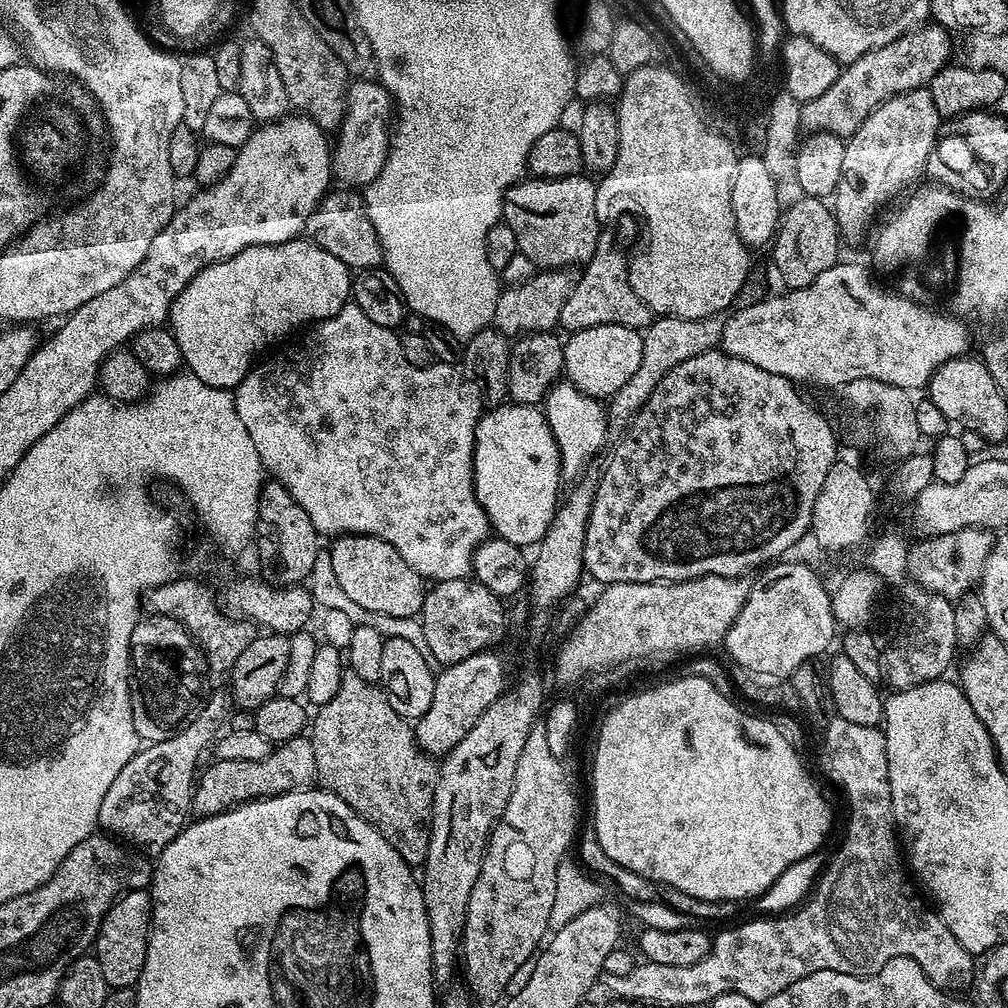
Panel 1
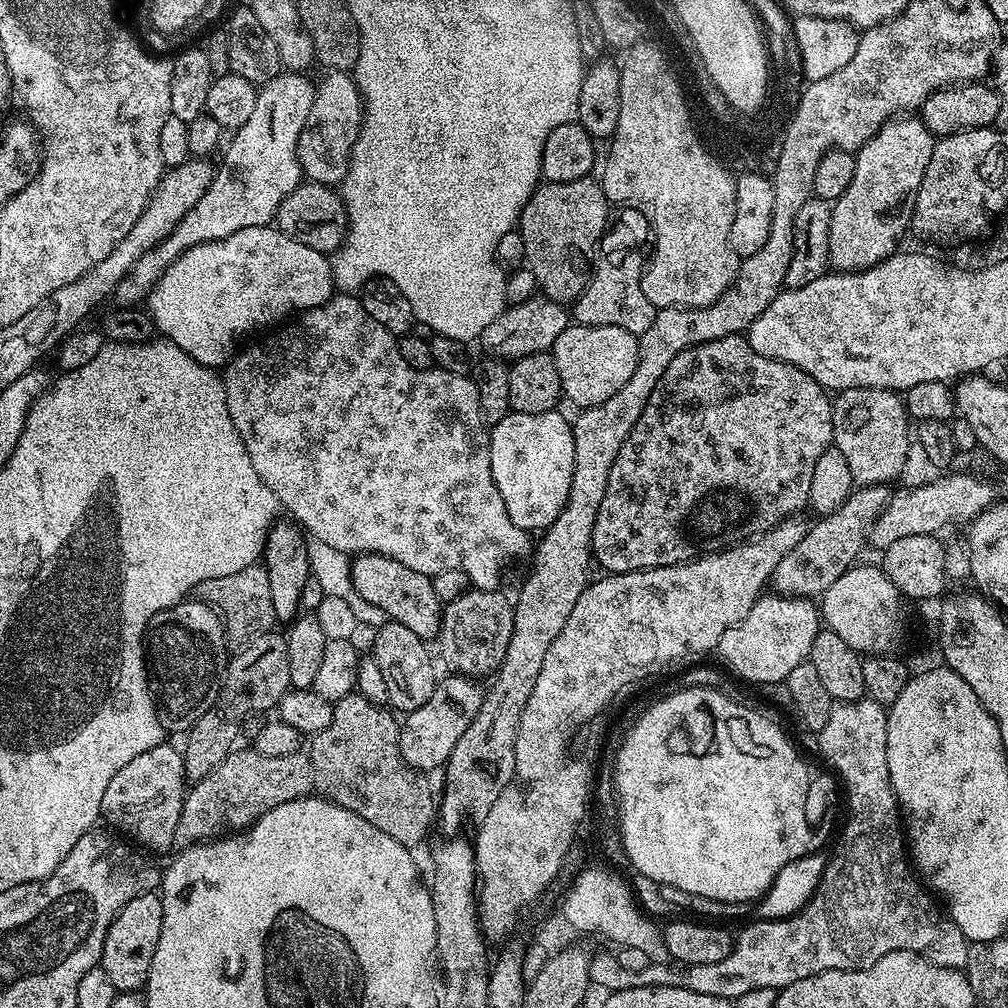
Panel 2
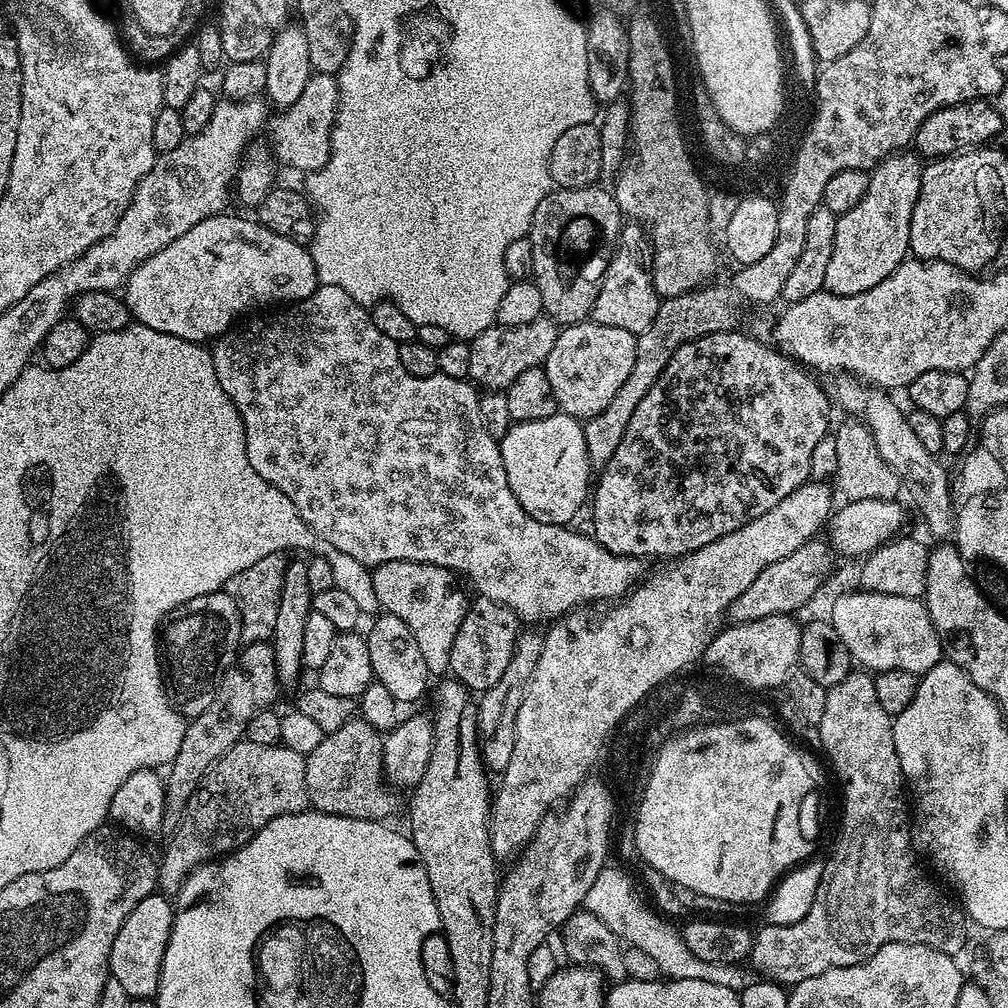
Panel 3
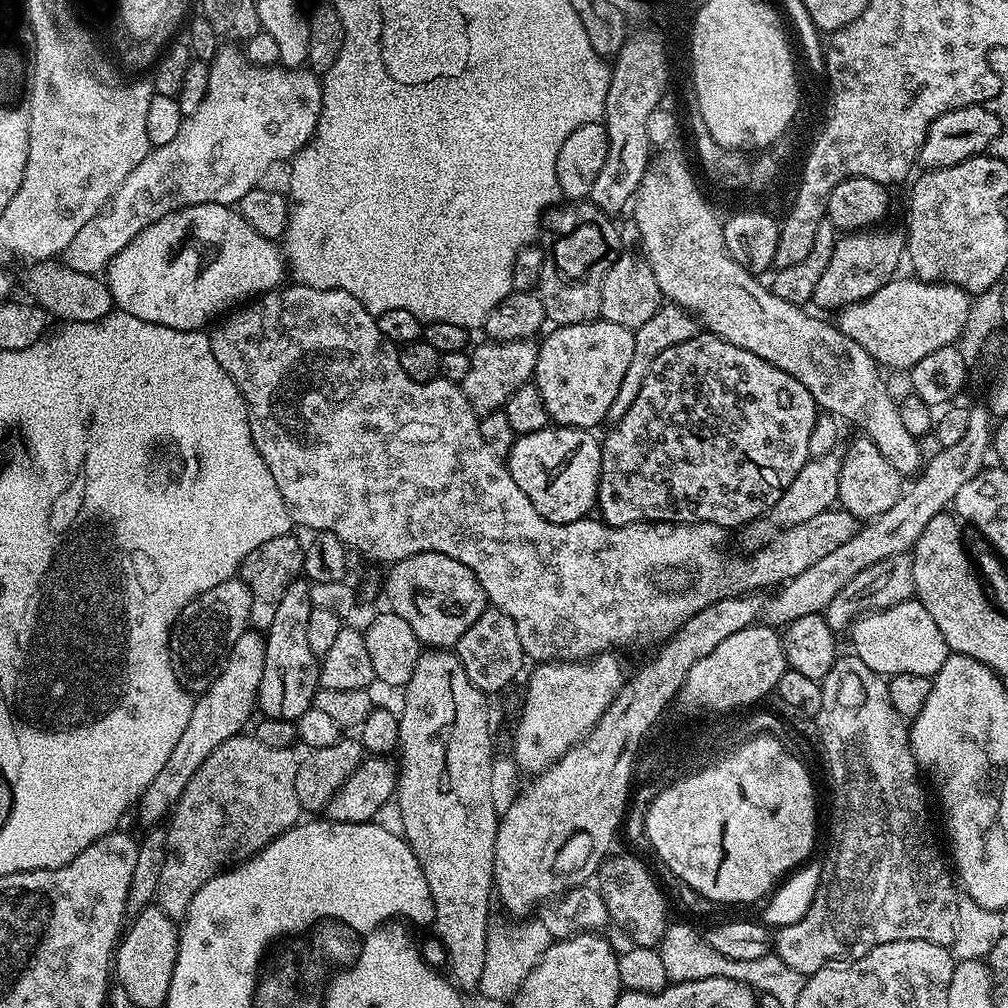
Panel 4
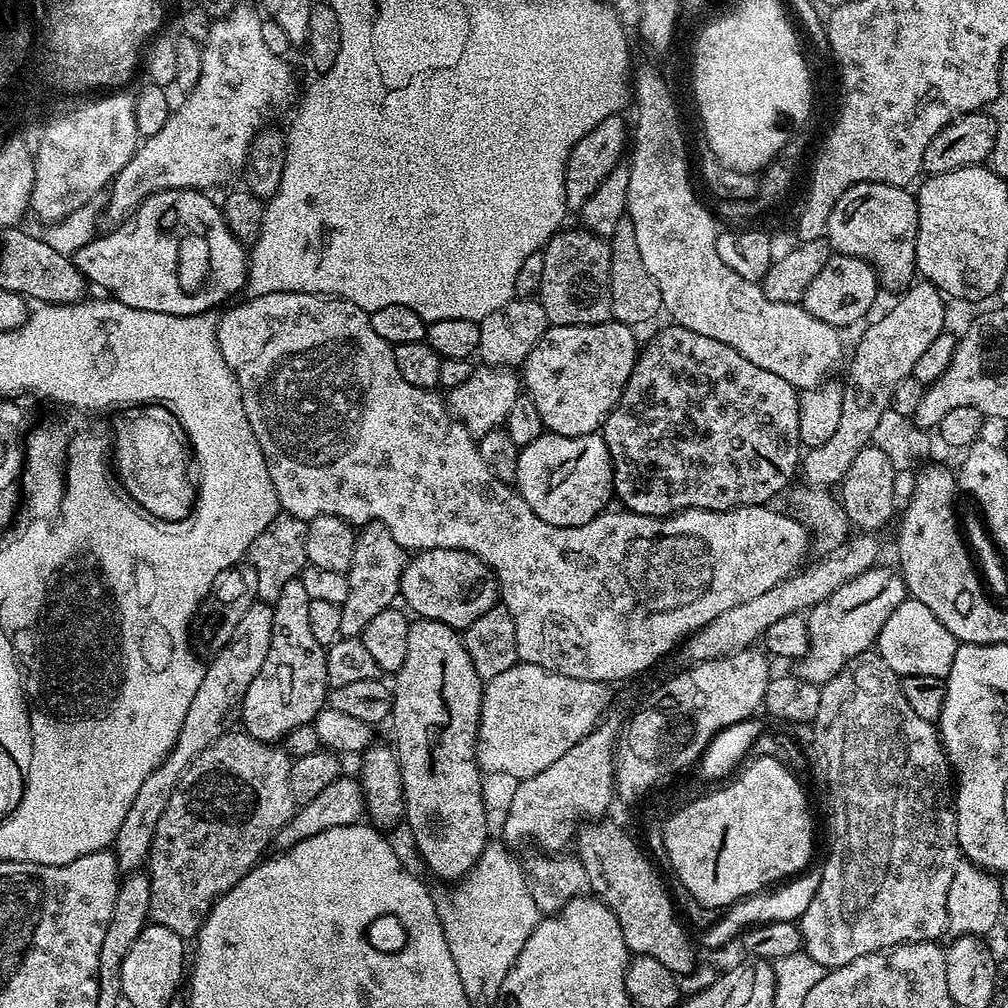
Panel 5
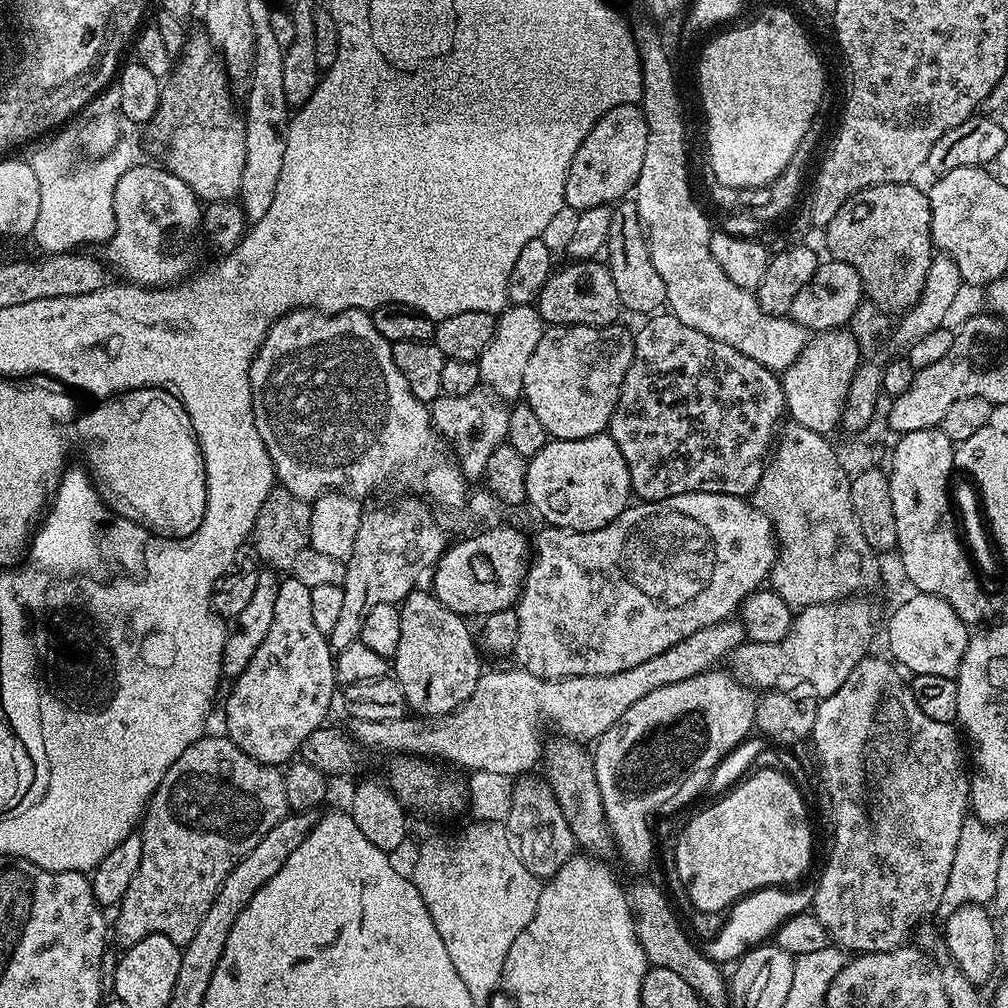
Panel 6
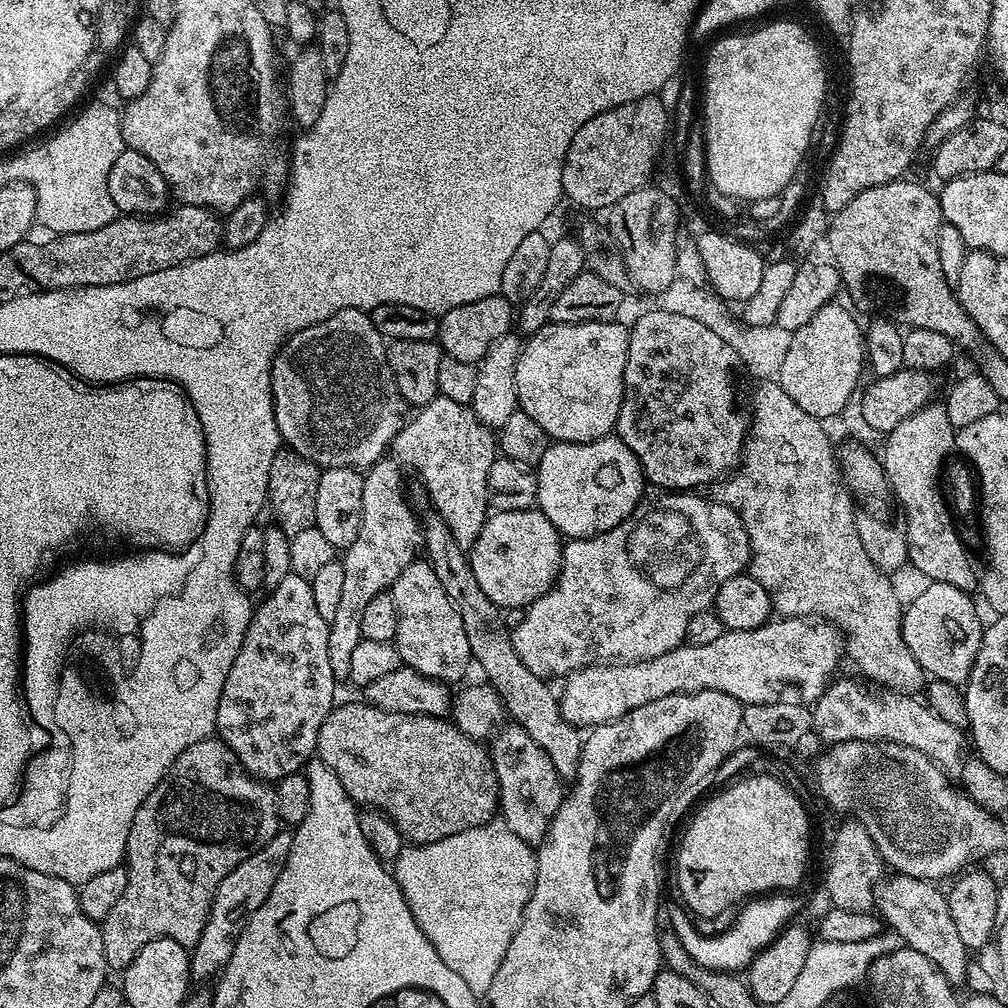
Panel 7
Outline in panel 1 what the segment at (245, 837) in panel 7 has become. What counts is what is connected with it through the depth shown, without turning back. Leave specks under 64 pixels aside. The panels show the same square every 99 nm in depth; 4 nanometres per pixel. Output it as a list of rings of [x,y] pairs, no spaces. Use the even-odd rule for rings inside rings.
[[[301,734],[273,747],[266,758],[258,762],[245,760],[216,760],[208,769],[199,773],[192,793],[192,807],[200,816],[213,816],[244,803],[259,800],[261,796],[277,796],[283,792],[295,792],[317,783],[314,766],[314,746],[307,735]]]

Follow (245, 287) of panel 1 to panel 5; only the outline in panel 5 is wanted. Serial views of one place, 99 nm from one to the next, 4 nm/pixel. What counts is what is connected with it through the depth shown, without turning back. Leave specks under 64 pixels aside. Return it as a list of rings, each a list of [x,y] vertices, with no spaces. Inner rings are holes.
[[[167,188],[161,192],[150,194],[143,200],[138,207],[132,209],[130,215],[119,221],[115,225],[113,232],[108,232],[97,235],[84,248],[79,248],[73,254],[72,261],[78,266],[78,270],[83,274],[84,279],[88,281],[89,285],[100,288],[105,288],[105,293],[110,294],[111,299],[122,302],[126,306],[134,306],[136,310],[154,310],[160,314],[174,314],[175,316],[203,316],[209,313],[212,309],[219,309],[225,302],[231,301],[239,288],[243,289],[248,283],[248,258],[249,253],[246,251],[245,245],[241,244],[237,236],[232,233],[230,226],[226,226],[224,221],[224,213],[221,205],[216,204],[211,200],[209,193],[204,190],[197,190],[194,188]]]

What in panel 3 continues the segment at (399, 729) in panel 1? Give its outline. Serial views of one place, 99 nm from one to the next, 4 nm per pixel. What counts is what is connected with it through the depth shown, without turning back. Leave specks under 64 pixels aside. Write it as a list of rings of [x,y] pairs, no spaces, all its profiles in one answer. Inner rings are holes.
[[[353,718],[350,722],[346,722],[346,726],[342,726],[342,730],[334,730],[324,735],[322,742],[318,742],[318,746],[314,746],[312,753],[304,758],[306,794],[309,805],[315,811],[335,816],[387,821],[389,819],[387,816],[392,816],[396,812],[397,793],[382,779],[383,745],[381,733],[377,732],[374,726],[370,726],[359,718]]]

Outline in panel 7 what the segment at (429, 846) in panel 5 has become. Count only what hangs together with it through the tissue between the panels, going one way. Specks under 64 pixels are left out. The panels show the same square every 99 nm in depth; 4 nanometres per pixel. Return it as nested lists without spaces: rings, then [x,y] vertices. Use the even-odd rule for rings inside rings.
[[[420,558],[413,560],[412,564],[406,567],[393,582],[390,595],[394,598],[394,606],[398,610],[398,630],[394,643],[400,655],[401,665],[413,668],[418,674],[429,676],[431,680],[453,682],[452,680],[462,679],[468,664],[470,668],[473,663],[470,642],[466,642],[466,626],[462,626],[462,618],[454,602],[446,598],[446,590],[442,590],[442,582],[434,578],[426,578],[426,562]]]

